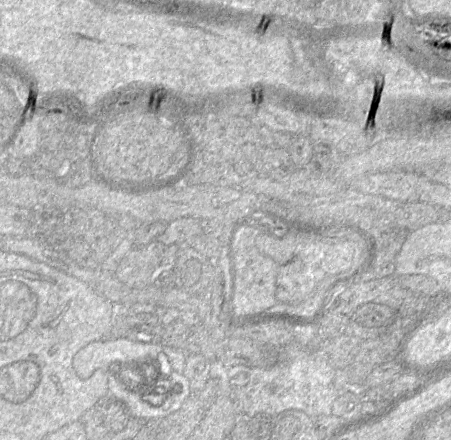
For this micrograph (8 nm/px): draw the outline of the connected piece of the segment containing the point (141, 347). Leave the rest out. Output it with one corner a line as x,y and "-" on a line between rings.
105,338
94,341
83,347
77,352
73,359
74,370
81,379
88,379
99,368
115,369
116,366
122,365
121,369
125,369
125,373
131,375
131,370
137,371
145,375
147,370
157,371
157,375
161,378
170,380
170,386
174,387
175,395
167,397
163,394
163,390
158,390
156,394
156,405
169,412
169,415
177,411
183,403
192,394
192,389
188,379
184,376
184,368
186,362
186,352
157,343
139,343
127,338

